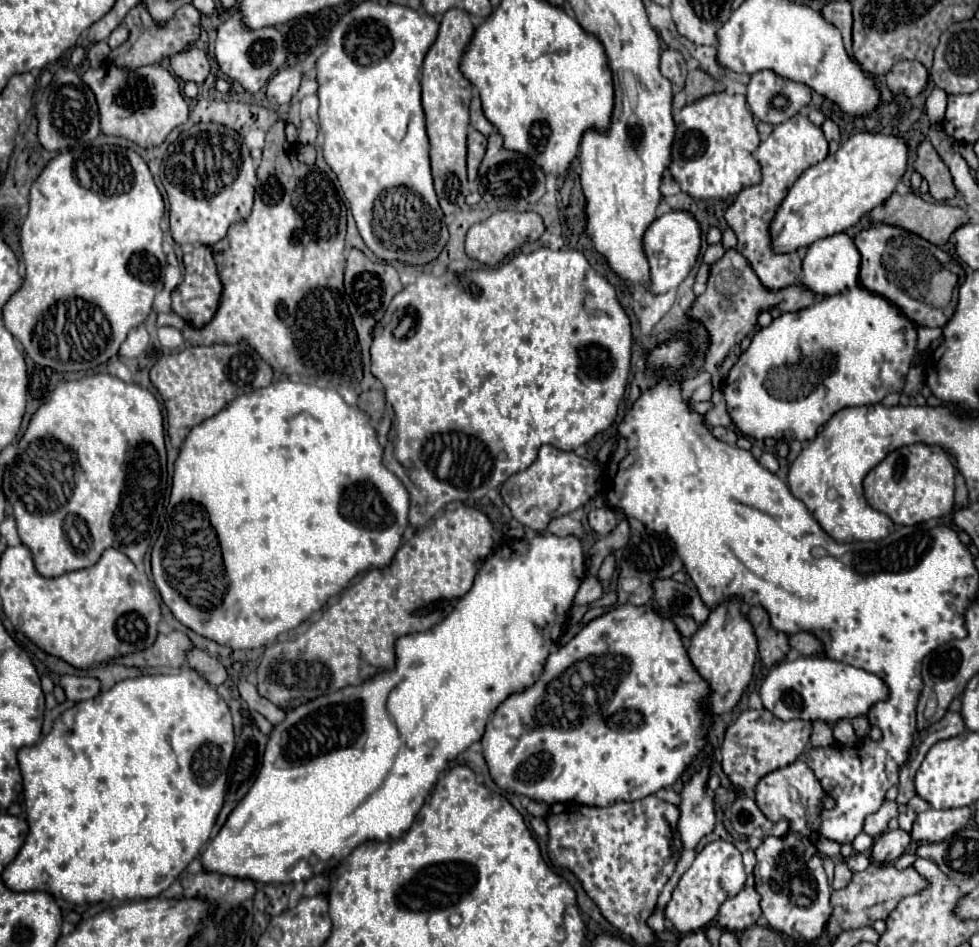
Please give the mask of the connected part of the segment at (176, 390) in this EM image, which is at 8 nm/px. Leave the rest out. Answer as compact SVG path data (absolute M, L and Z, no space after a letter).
M247 343L185 347L179 353L159 357L151 369L151 383L167 407L167 435L173 447L179 447L191 427L201 423L201 419L221 411L233 395L243 395L245 391L253 391L263 385L267 387L271 381L273 369Z

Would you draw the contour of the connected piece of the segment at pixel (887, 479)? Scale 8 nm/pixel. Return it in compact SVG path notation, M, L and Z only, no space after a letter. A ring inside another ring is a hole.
M909 445L889 453L863 481L867 503L889 515L895 525L917 525L953 511L955 467L939 445Z

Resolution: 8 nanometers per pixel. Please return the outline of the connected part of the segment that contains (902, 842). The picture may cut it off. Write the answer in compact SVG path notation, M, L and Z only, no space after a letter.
M898 828L896 830L887 830L881 836L875 839L873 849L871 849L871 861L879 865L893 863L895 859L901 857L905 847L909 845L909 835L905 839L905 831Z

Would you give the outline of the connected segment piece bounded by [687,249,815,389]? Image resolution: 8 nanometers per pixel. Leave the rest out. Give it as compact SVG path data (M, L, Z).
M729 249L717 263L713 263L709 281L707 281L707 291L701 297L697 297L697 301L693 303L693 307L687 313L687 317L691 321L701 323L707 331L709 349L705 355L703 371L707 371L711 375L713 389L723 385L729 369L737 363L737 359L741 355L739 343L743 337L747 337L755 329L757 315L761 311L779 307L779 311L783 311L783 313L793 313L793 311L801 311L805 307L809 307L813 301L815 301L815 295L801 285L785 287L775 293L765 291L765 287L761 287L761 281L757 279L753 269L747 265L747 259L743 255L739 255L735 249Z

